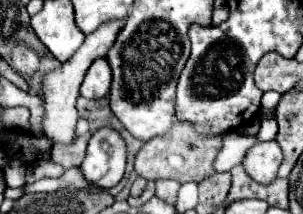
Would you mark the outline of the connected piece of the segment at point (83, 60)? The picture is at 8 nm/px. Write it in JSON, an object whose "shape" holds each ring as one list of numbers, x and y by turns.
{"shape":[[124,18,122,20,112,20,112,22,106,22,102,24,96,32,88,34,84,44,72,54,70,60,66,60,64,64,60,64,56,70,48,72,44,78,42,78,42,90,40,90,40,98,42,98,42,104,44,104,44,120,42,120,42,134,52,140,52,144,72,144,76,134,76,122,78,122,78,112,76,112,76,98,78,98,78,90,80,90,80,84,90,68,90,64,98,58,106,58,108,50,112,48,112,44,116,42,116,34,124,28]]}

